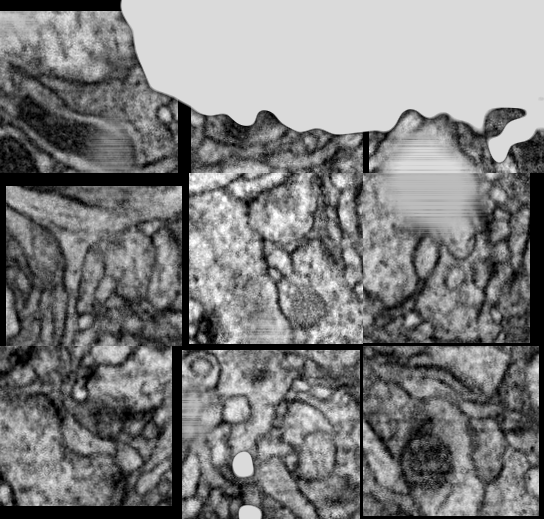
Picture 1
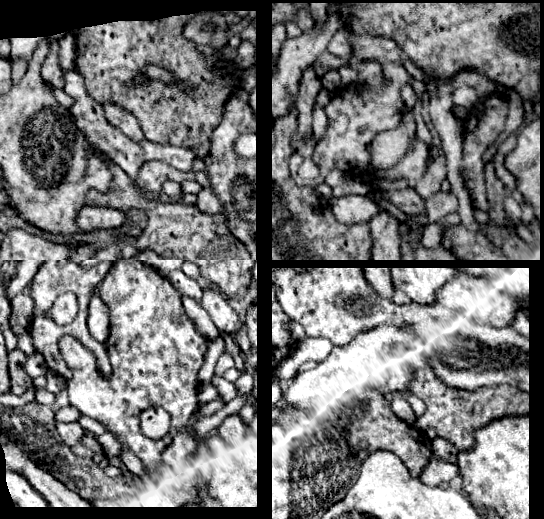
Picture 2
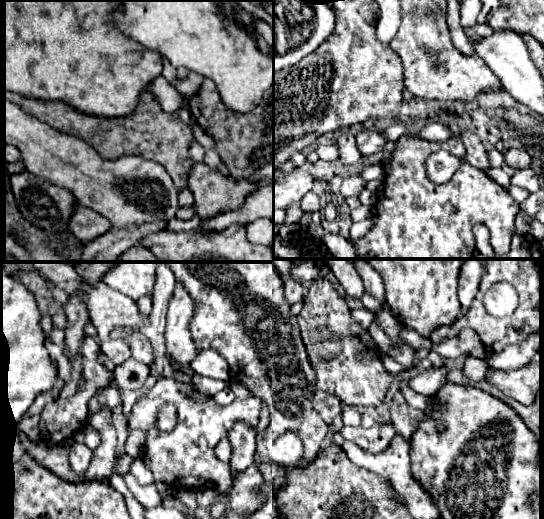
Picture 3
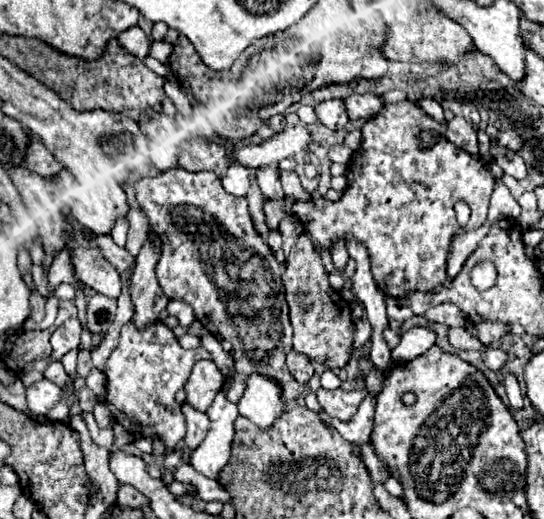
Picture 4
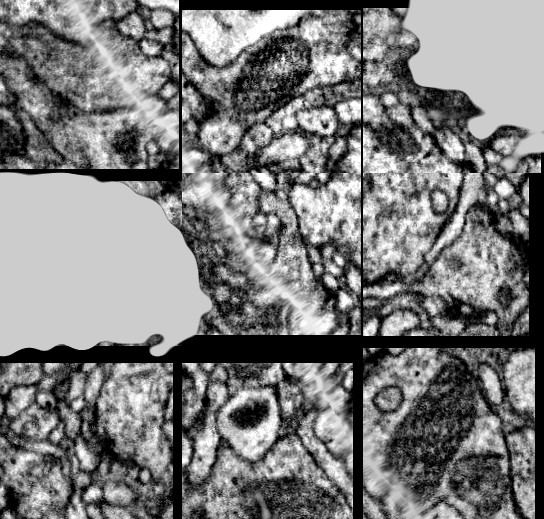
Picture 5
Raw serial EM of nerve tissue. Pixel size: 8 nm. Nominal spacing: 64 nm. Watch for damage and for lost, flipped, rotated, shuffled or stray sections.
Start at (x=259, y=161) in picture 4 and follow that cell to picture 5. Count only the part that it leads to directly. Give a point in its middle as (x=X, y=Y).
(x=287, y=146)

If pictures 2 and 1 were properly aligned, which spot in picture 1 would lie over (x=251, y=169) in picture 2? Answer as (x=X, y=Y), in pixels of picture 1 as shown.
(x=243, y=388)

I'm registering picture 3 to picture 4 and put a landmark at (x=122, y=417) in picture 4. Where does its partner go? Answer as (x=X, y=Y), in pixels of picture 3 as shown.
(x=162, y=476)

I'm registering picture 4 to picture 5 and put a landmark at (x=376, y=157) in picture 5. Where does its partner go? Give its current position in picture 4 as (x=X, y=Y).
(x=390, y=151)

